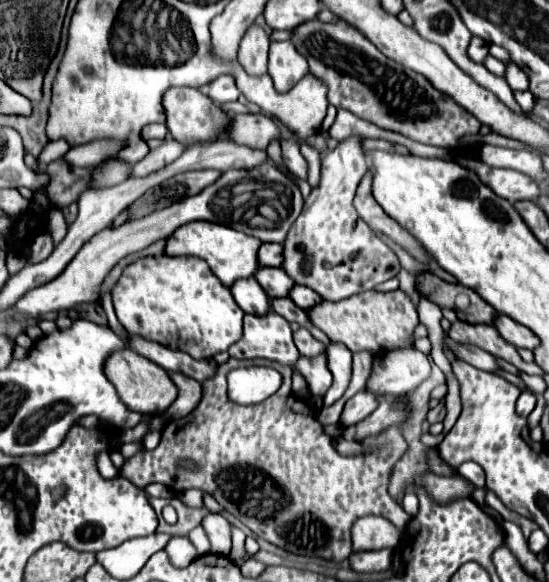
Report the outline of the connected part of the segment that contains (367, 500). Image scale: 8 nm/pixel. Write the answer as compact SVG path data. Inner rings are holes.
M229 358L225 364L217 366L217 372L211 380L203 382L201 404L181 420L171 420L161 432L161 444L155 450L137 452L133 458L123 464L123 478L131 480L137 488L143 488L151 482L161 482L173 492L187 488L201 488L215 496L225 512L233 514L247 528L251 528L259 538L303 556L319 556L333 562L343 562L351 554L351 526L361 516L383 516L401 532L405 522L411 520L407 512L389 496L389 480L395 462L407 450L407 444L399 428L389 428L387 432L363 440L367 452L361 456L341 456L333 448L333 440L325 434L321 422L315 418L315 410L301 398L295 398L291 392L293 368L283 364L271 364L269 360L237 360ZM239 366L271 366L283 374L281 388L267 400L251 406L235 404L227 398L227 374ZM179 458L191 458L199 464L199 474L191 474L177 466Z

